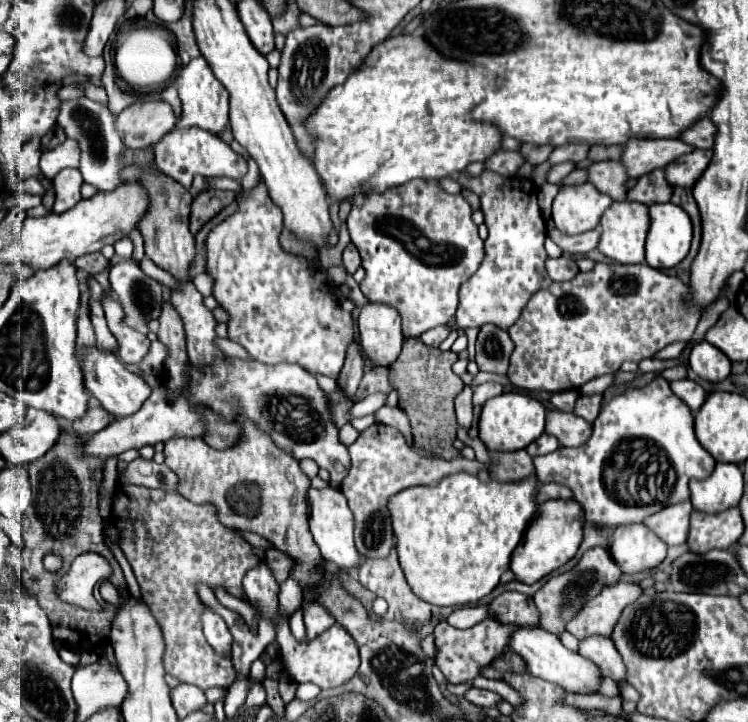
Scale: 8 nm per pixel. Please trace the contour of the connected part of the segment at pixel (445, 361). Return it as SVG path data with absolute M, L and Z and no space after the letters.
M407 339L403 343L401 355L391 367L391 385L399 391L399 407L407 413L411 421L415 447L441 459L461 457L459 449L453 447L455 431L457 431L453 399L465 385L451 371L451 365L455 361L457 361L457 355L453 351L425 347L417 339Z

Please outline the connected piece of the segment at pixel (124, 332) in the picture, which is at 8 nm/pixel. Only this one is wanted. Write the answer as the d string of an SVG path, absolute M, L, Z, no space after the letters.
M107 289L107 297L103 299L103 309L105 309L109 329L115 335L115 339L119 341L119 359L123 363L139 365L145 359L145 355L149 353L151 341L147 339L147 335L143 335L123 323L123 317L125 317L123 307L115 301L115 297L109 289Z

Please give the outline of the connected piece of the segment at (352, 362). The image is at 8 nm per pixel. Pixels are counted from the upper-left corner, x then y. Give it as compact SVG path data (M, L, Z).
M351 343L349 349L347 349L347 359L345 359L343 371L341 371L339 379L337 379L339 387L345 389L347 393L355 393L357 391L357 385L359 385L359 381L363 377L363 371L365 371L365 363L363 363L359 345L357 343Z

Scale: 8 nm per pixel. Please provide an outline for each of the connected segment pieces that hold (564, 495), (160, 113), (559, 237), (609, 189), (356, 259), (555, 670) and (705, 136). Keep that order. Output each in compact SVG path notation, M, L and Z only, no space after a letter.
M557 483L541 485L541 493L549 499L571 499L571 489L563 487L563 485L557 485Z
M163 101L133 103L115 119L115 129L127 149L145 149L155 145L175 127L177 119L171 105Z
M551 229L549 237L563 249L563 253L567 253L567 255L585 255L585 253L589 253L597 247L599 229L585 231L583 235L563 235L561 231Z
M599 161L589 167L589 181L615 201L627 197L627 167L619 161Z
M349 243L343 251L343 265L351 275L361 267L361 257L359 257L359 251L353 247L353 243Z
M519 627L511 639L509 639L509 647L511 651L515 651L517 655L521 655L529 667L529 673L533 677L539 677L539 679L545 679L549 683L555 683L559 687L563 687L565 691L569 693L579 693L579 695L595 695L599 691L599 685L601 685L601 671L599 667L585 659L583 655L579 653L573 653L569 651L553 633L549 631L543 631L543 629L537 629L537 627Z
M703 117L691 129L687 129L681 135L681 139L689 145L695 145L697 149L711 149L715 141L715 133L717 133L715 123L711 123L709 117Z

